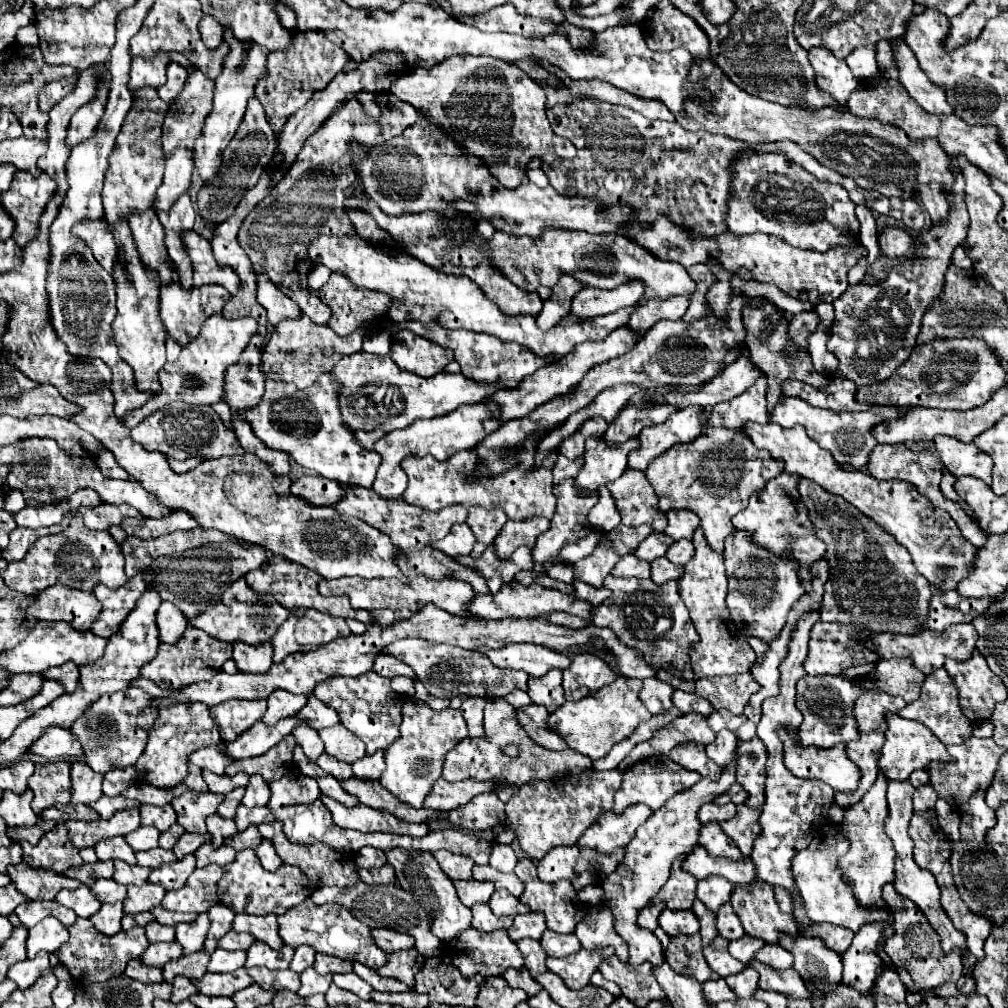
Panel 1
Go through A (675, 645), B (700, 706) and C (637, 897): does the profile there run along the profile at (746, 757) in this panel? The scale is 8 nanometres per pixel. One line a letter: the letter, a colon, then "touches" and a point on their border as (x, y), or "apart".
A: apart
B: apart
C: touches (736, 769)

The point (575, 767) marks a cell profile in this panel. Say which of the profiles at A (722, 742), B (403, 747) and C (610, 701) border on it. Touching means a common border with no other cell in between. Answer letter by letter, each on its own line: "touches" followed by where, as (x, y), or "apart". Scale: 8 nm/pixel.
A: apart
B: touches (448, 752)
C: touches (580, 753)

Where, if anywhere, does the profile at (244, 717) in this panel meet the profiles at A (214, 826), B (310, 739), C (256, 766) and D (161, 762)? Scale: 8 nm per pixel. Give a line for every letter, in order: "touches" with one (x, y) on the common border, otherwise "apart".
A: apart
B: apart
C: apart
D: touches (215, 723)

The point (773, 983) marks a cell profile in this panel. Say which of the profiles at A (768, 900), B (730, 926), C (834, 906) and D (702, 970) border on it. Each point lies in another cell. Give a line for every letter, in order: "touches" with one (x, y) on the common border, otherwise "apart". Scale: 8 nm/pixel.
A: apart
B: apart
C: apart
D: apart

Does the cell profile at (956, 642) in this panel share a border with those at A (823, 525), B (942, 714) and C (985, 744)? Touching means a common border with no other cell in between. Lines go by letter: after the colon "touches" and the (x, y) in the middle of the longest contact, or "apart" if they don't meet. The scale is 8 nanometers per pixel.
A: touches (900, 634)
B: touches (934, 669)
C: apart

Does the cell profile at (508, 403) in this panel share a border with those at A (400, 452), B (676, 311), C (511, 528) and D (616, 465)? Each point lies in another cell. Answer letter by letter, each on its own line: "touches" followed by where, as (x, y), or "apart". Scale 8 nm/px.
A: touches (498, 410)
B: touches (633, 330)
C: apart
D: apart

